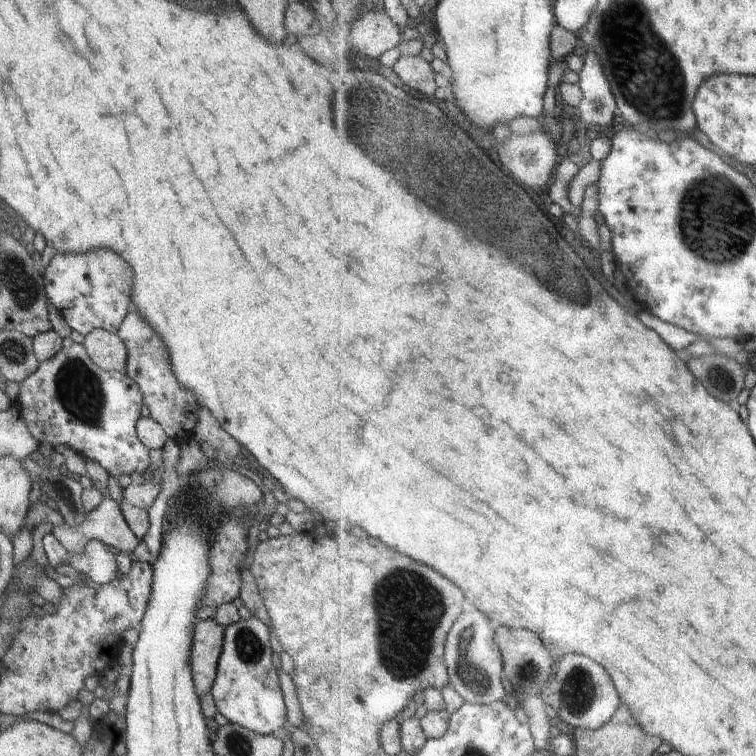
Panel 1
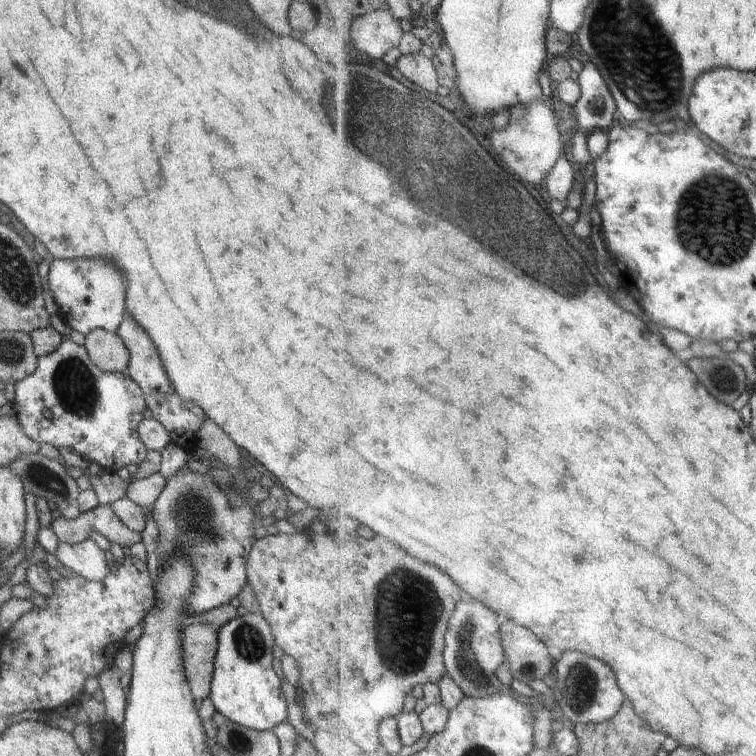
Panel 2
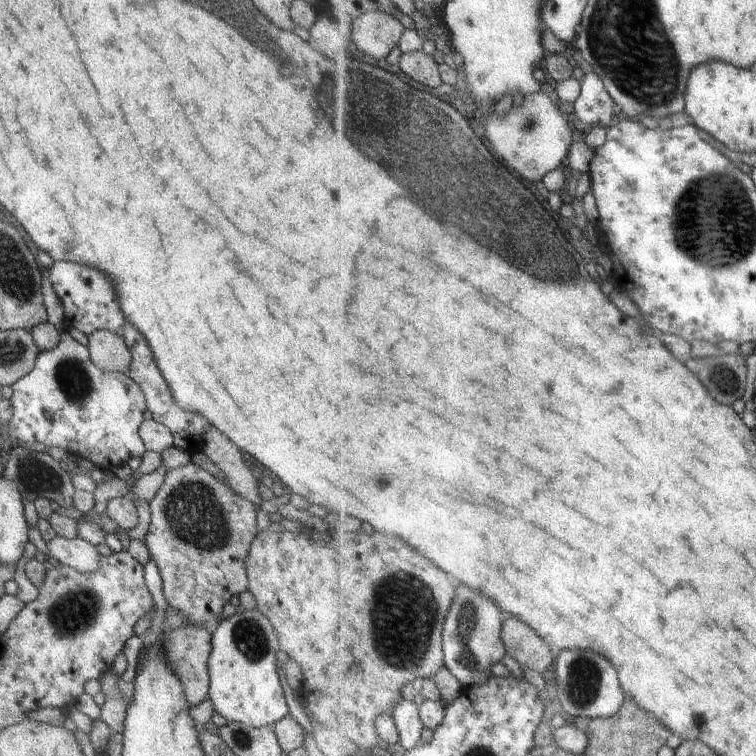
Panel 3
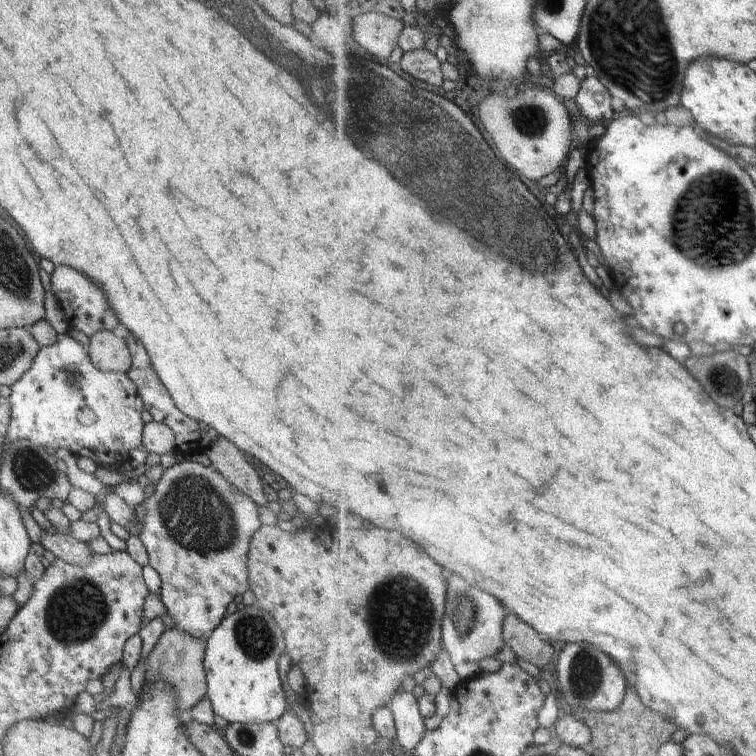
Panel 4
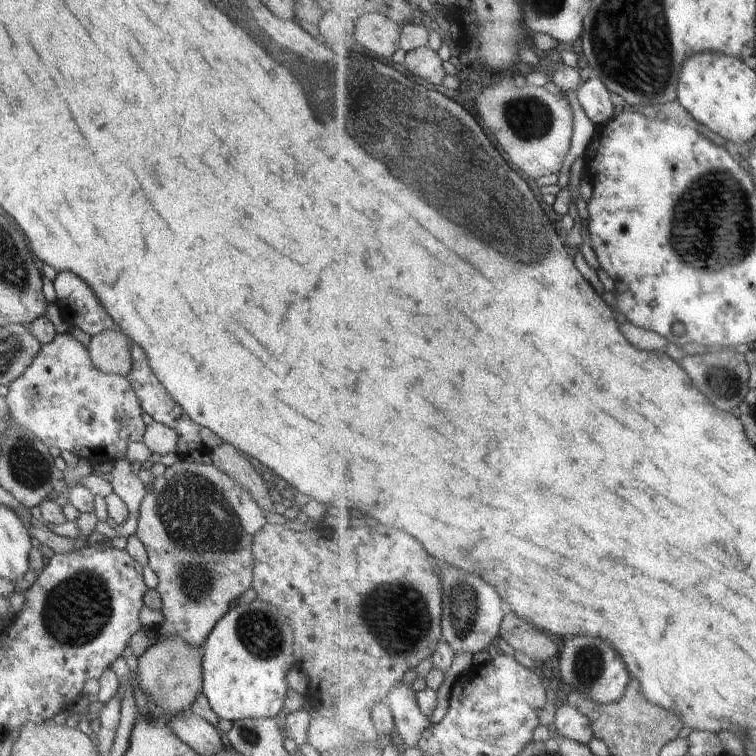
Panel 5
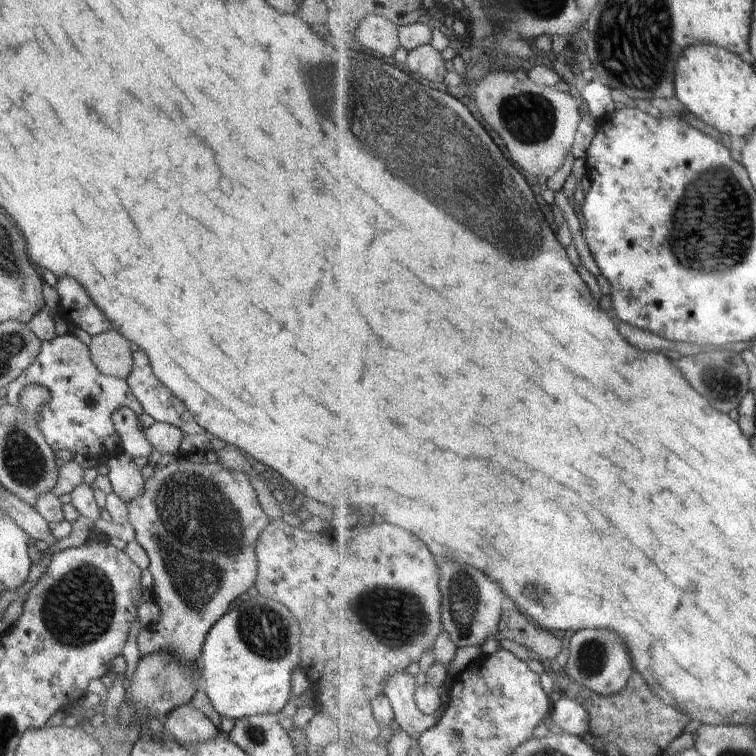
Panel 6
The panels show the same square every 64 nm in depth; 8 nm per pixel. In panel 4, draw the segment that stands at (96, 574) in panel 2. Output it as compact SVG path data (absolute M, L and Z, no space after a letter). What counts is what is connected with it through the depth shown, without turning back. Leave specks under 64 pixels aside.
M43 530L41 537L40 549L50 550L56 559L69 565L85 567L91 559L93 551L88 543L83 543L71 535L51 535Z

